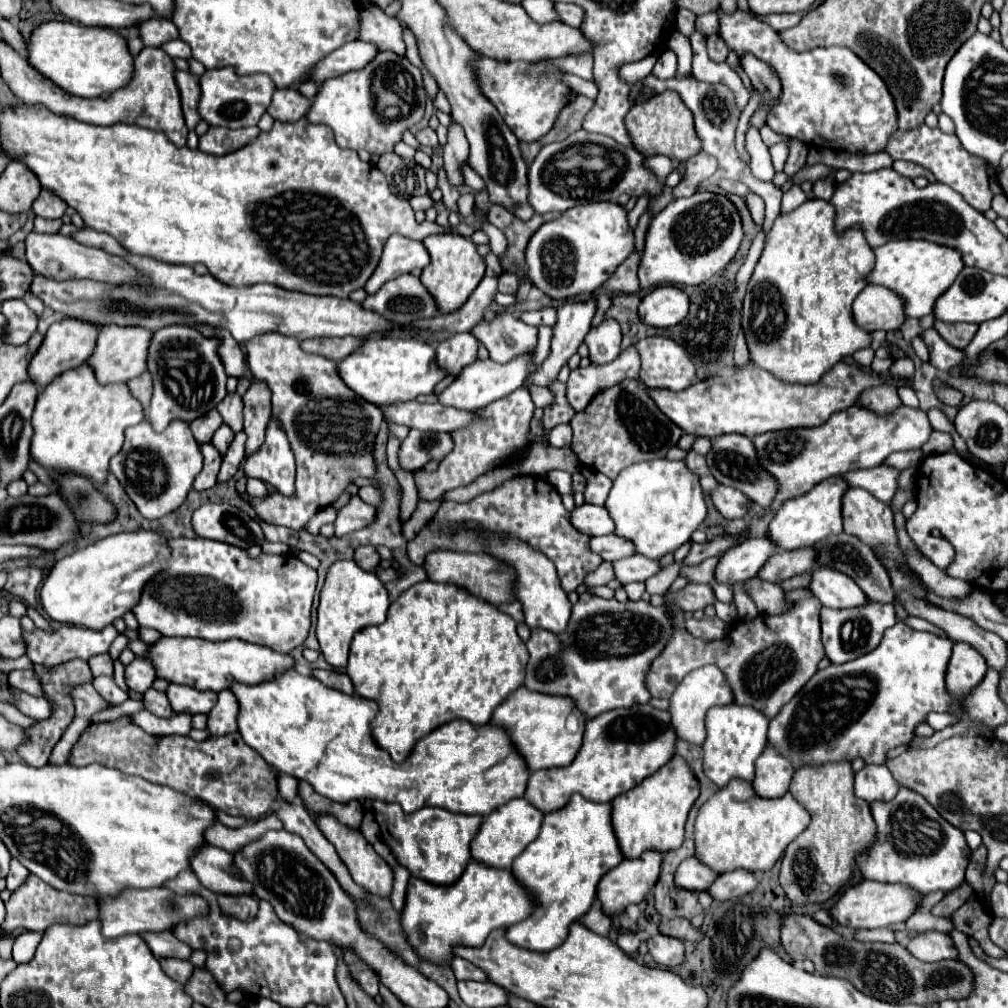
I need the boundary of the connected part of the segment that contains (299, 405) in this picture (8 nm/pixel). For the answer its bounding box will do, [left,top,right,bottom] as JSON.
[243,332,383,530]

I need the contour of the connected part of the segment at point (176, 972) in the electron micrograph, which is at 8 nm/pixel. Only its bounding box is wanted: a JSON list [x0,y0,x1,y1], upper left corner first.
[161,960,193,984]

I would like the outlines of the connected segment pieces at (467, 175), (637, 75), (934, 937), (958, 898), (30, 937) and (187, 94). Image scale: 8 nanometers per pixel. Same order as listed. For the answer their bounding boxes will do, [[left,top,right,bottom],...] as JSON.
[[461,161,485,192],[621,54,657,82],[905,932,957,962],[931,881,973,917],[13,932,41,964],[175,70,201,130]]

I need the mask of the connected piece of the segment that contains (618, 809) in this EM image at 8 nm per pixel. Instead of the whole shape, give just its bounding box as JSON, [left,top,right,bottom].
[613,756,699,858]

